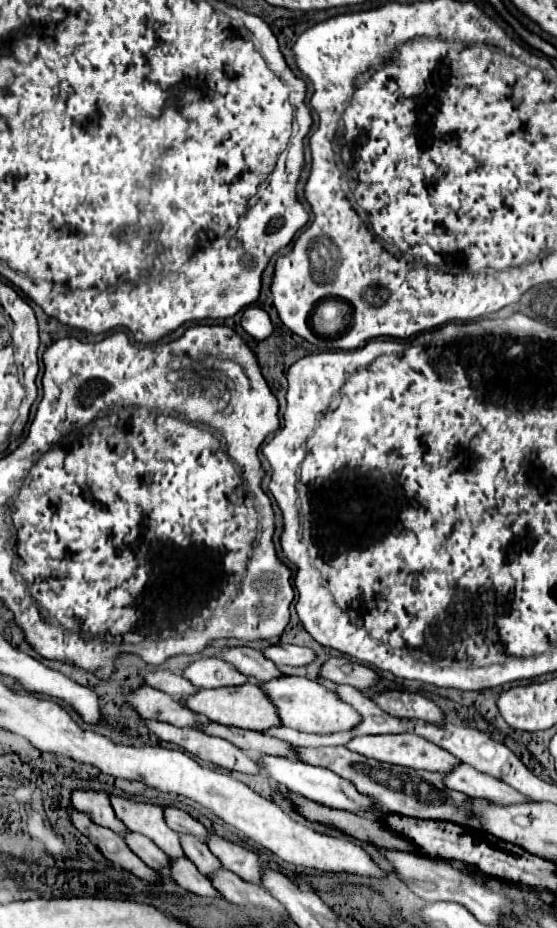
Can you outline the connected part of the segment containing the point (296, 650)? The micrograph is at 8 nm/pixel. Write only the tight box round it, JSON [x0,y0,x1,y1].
[262,645,314,665]

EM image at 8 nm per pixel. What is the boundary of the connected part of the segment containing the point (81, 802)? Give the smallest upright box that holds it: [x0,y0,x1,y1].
[72,791,128,837]

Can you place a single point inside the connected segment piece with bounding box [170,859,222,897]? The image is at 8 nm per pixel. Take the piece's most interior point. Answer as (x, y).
(183, 871)

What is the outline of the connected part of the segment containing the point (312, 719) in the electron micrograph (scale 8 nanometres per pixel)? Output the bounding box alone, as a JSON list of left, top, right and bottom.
[248,675,360,733]

